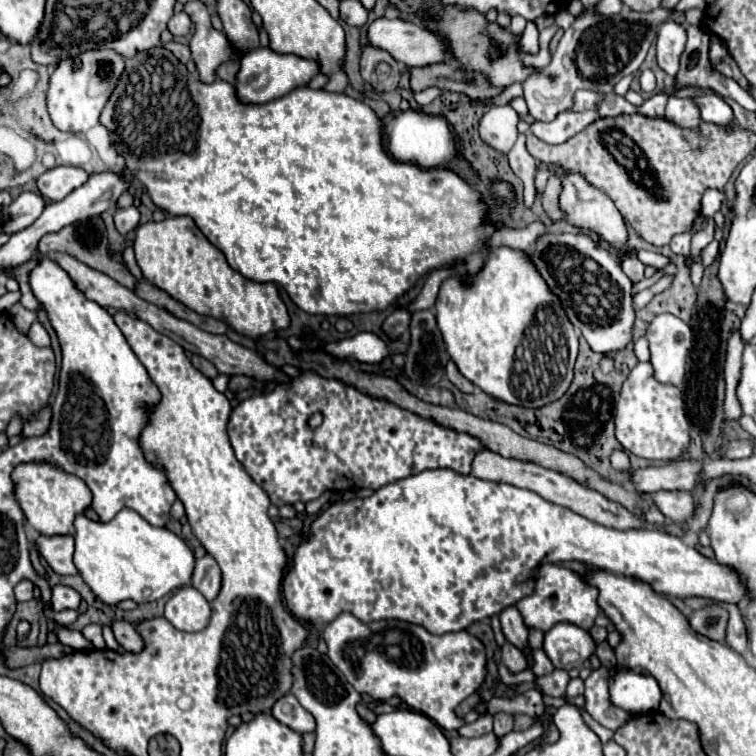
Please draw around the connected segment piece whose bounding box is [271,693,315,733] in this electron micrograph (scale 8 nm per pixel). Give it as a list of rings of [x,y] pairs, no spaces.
[[[291,693],[285,695],[283,699],[279,699],[279,703],[273,705],[271,713],[279,723],[291,727],[297,733],[307,733],[307,731],[315,729],[313,715],[307,709],[303,709],[301,703]]]

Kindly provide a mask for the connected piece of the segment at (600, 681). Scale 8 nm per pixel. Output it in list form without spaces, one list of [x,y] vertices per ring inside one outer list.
[[[599,667],[593,669],[591,675],[585,679],[585,711],[603,727],[615,731],[619,729],[623,723],[627,723],[631,719],[631,715],[627,711],[623,711],[621,707],[615,707],[609,701],[609,669],[607,667]]]

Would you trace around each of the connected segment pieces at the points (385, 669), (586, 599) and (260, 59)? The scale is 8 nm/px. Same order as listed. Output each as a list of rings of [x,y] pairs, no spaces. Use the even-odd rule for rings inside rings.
[[[341,613],[323,629],[323,639],[329,647],[329,659],[335,667],[347,677],[347,681],[359,691],[367,693],[377,701],[387,701],[391,697],[399,697],[409,705],[409,709],[423,713],[439,727],[451,731],[465,725],[465,719],[457,715],[457,705],[467,699],[471,693],[481,689],[487,677],[487,653],[485,645],[467,631],[457,633],[443,633],[431,635],[427,629],[405,623],[405,621],[377,621],[377,623],[363,623],[351,613]]]
[[[545,563],[543,567],[539,567],[539,575],[537,575],[537,585],[535,585],[535,593],[529,597],[523,597],[517,603],[517,609],[521,613],[521,617],[525,619],[525,625],[531,629],[541,629],[541,631],[549,631],[555,623],[573,623],[585,631],[589,631],[595,625],[595,617],[599,615],[599,605],[597,605],[597,587],[593,587],[583,575],[559,567],[559,565],[551,565]]]
[[[259,47],[259,49],[255,49],[251,53],[245,53],[241,57],[241,69],[237,73],[235,93],[237,93],[237,99],[245,105],[249,105],[249,103],[253,103],[253,105],[269,103],[273,99],[279,99],[279,97],[287,95],[289,91],[293,91],[297,87],[303,87],[317,73],[319,73],[319,67],[317,67],[315,61],[307,61],[307,59],[297,57],[297,55],[279,55],[271,49]]]

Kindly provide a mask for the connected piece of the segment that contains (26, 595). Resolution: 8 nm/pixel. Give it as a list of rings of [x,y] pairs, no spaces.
[[[21,581],[15,585],[15,599],[17,601],[29,601],[33,599],[33,583],[31,581]]]

